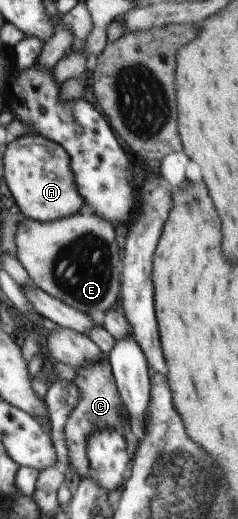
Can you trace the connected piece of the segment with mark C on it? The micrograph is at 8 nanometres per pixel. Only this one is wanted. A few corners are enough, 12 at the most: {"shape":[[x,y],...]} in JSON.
{"shape":[[109,359],[78,365],[80,396],[64,425],[77,478],[89,436],[130,425]]}

